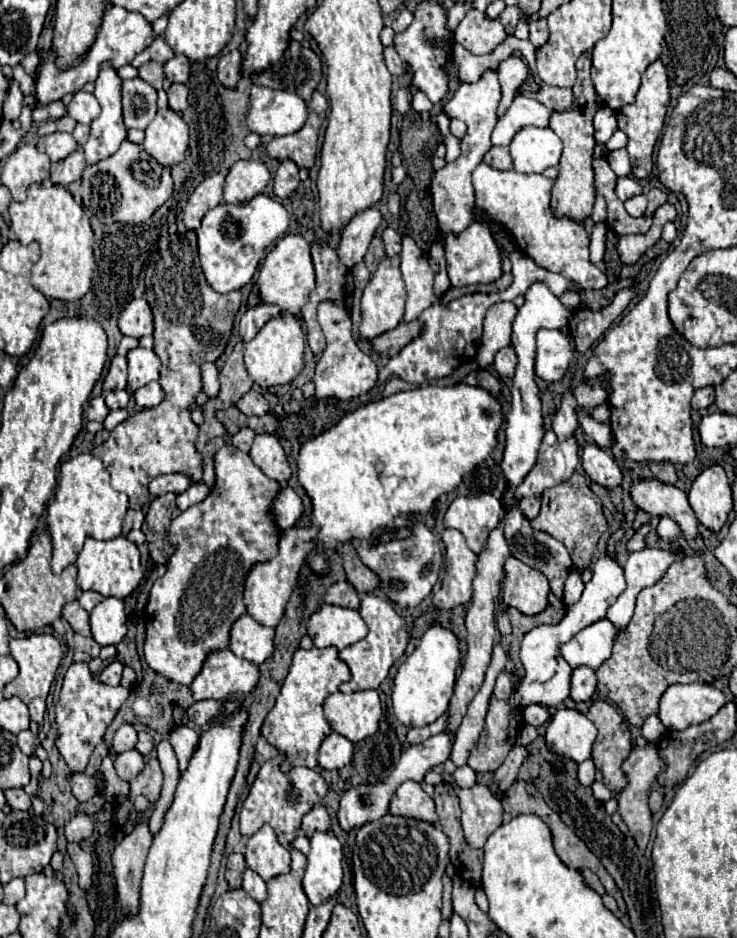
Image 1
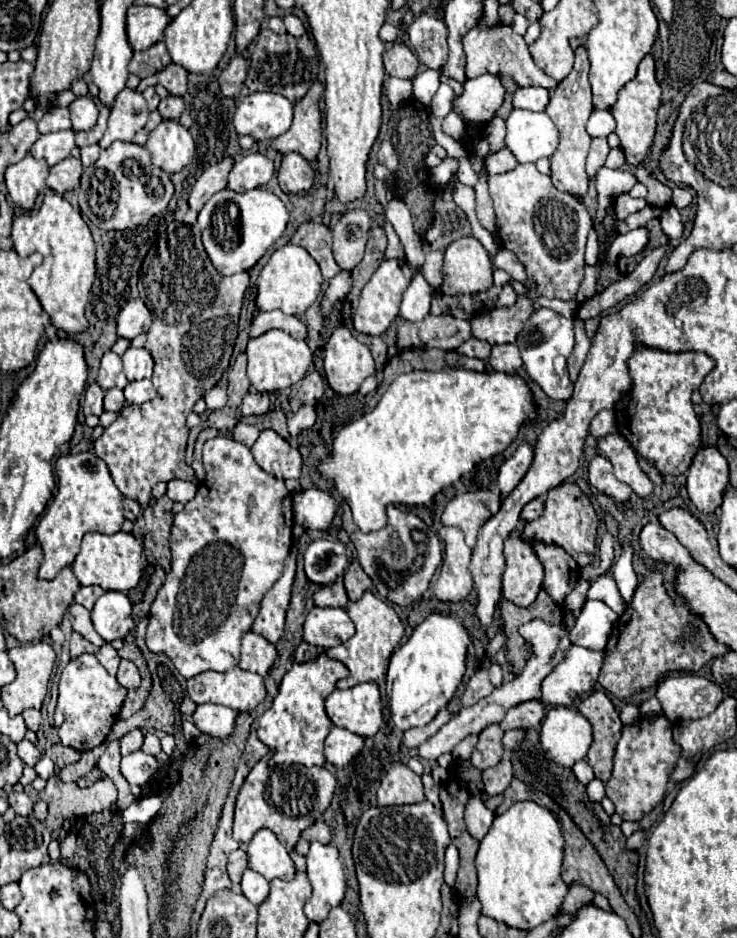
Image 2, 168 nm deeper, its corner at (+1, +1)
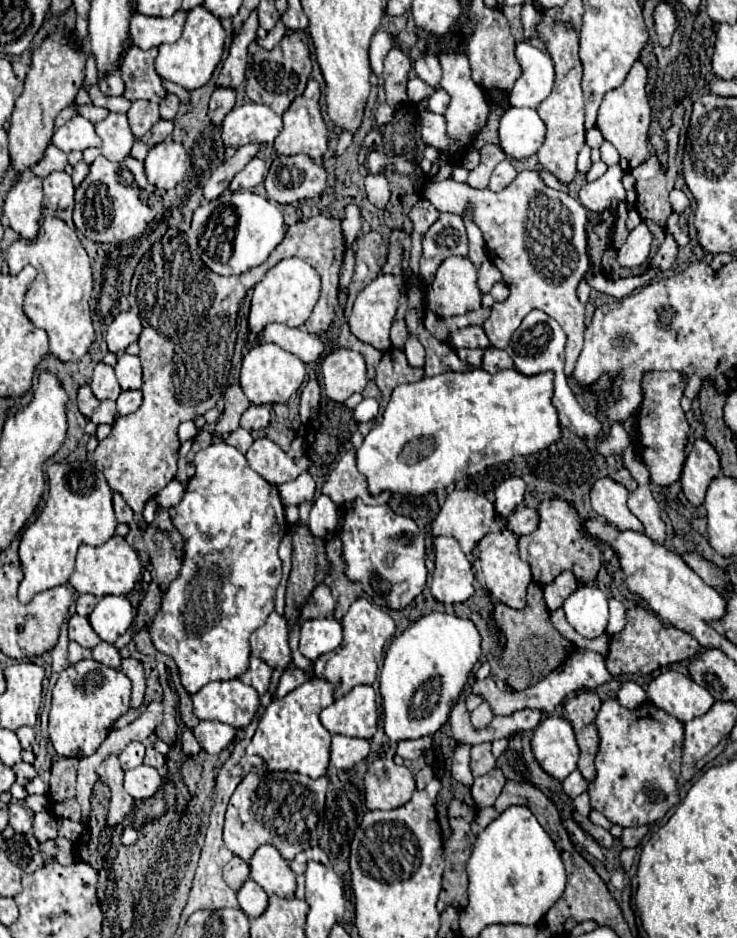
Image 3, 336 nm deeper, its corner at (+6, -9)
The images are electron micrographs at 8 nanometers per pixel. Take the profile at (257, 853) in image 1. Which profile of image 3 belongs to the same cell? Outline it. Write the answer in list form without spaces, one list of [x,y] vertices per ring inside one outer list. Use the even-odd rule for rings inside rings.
[[[260,846],[250,860],[250,878],[258,882],[268,896],[276,894],[282,898],[294,898],[296,874],[290,870],[274,846]]]

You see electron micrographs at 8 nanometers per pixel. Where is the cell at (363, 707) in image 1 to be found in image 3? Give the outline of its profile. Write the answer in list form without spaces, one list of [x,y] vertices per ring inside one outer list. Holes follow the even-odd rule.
[[[354,686],[346,696],[324,708],[320,720],[330,734],[372,738],[378,726],[376,694],[372,686]]]

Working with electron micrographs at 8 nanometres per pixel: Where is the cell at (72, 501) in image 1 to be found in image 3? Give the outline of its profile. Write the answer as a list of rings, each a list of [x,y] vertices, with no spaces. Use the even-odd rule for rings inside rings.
[[[90,462],[52,464],[48,468],[48,496],[34,522],[22,532],[18,558],[24,580],[18,588],[18,600],[30,602],[38,592],[62,586],[74,572],[74,556],[80,544],[100,546],[114,536],[116,516],[112,508],[112,490],[104,474]]]

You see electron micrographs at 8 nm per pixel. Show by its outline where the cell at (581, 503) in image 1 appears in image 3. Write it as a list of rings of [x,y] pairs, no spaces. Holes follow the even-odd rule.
[[[552,498],[544,500],[538,506],[538,514],[540,514],[540,526],[532,534],[518,538],[520,558],[530,564],[534,580],[538,584],[550,584],[560,572],[570,570],[580,584],[594,582],[600,570],[602,552],[594,540],[582,534],[582,518],[578,516],[578,512],[566,500]]]

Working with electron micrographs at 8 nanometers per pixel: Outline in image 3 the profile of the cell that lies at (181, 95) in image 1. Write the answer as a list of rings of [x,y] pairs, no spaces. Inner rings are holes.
[[[158,120],[158,122],[152,126],[152,130],[148,130],[140,140],[142,140],[148,148],[154,148],[156,144],[164,142],[164,140],[172,134],[172,130],[174,130],[174,124],[172,124],[170,120]]]

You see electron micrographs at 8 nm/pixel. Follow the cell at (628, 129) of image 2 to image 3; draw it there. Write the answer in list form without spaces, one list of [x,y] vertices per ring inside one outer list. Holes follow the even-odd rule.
[[[634,62],[622,86],[604,94],[598,110],[596,128],[602,132],[604,140],[612,142],[620,152],[620,166],[624,172],[632,172],[648,156],[648,126],[650,126],[650,106],[646,96],[646,68],[642,62]]]

